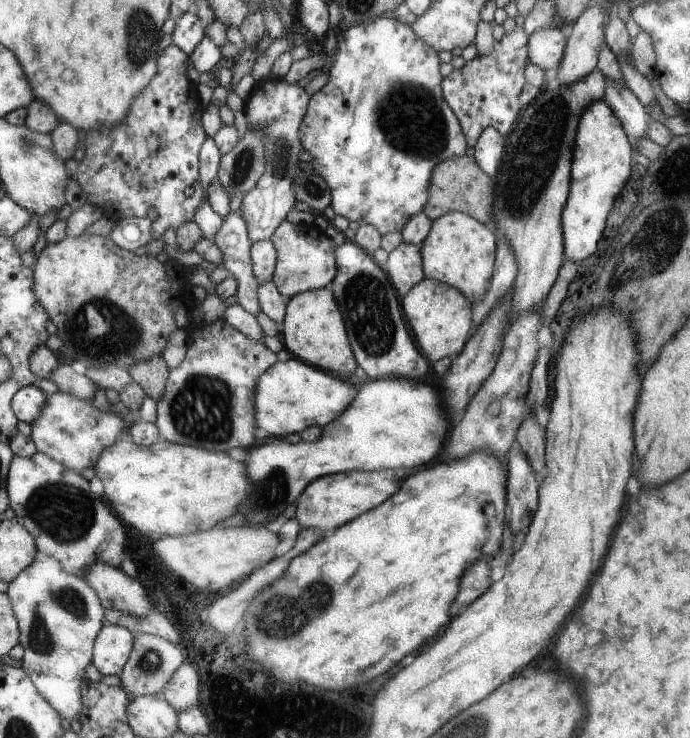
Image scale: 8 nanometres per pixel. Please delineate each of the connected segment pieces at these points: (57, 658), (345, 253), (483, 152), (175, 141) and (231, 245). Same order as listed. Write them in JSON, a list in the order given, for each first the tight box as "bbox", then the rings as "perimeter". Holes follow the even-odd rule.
[{"bbox":[8,551,106,722],"perimeter":[[[37,551],[34,564],[10,583],[8,593],[13,598],[18,620],[21,622],[21,644],[25,648],[23,667],[33,675],[37,689],[45,695],[62,718],[69,722],[77,719],[83,707],[80,690],[82,681],[87,678],[86,666],[93,662],[94,640],[97,640],[98,633],[106,623],[106,608],[102,606],[100,596],[84,579],[64,570],[57,558],[43,555],[40,551]]]},{"bbox":[330,240,430,379],"perimeter":[[[350,240],[337,244],[335,250],[337,273],[330,283],[337,302],[340,304],[341,313],[348,325],[349,341],[352,343],[354,354],[358,354],[358,362],[363,368],[362,377],[366,379],[381,379],[382,376],[424,376],[430,370],[426,356],[418,350],[412,332],[408,330],[402,307],[398,302],[396,288],[392,286],[390,278],[386,276],[381,266],[376,266],[374,260],[364,252],[362,247]]]},{"bbox":[476,126,507,178],"perimeter":[[[489,126],[477,140],[476,161],[486,174],[496,178],[506,150],[507,139],[496,127]]]},{"bbox":[65,43,206,239],"perimeter":[[[172,43],[162,50],[157,66],[156,76],[144,92],[132,102],[128,116],[124,118],[124,121],[109,129],[90,129],[86,133],[85,155],[82,160],[78,162],[74,158],[65,160],[65,168],[71,170],[70,177],[80,184],[90,203],[108,208],[110,204],[114,206],[114,198],[116,198],[120,216],[139,219],[152,218],[153,239],[162,237],[168,229],[177,230],[184,223],[194,221],[196,208],[204,200],[204,188],[202,188],[198,173],[198,152],[200,152],[202,142],[206,140],[206,132],[200,122],[204,108],[200,106],[198,96],[190,98],[188,90],[192,90],[192,88],[180,88],[182,82],[178,82],[178,78],[188,76],[188,56],[184,54],[181,47]],[[152,134],[158,136],[160,146],[158,150],[149,152],[146,143],[148,138],[152,138]],[[98,140],[100,140],[100,180],[98,180],[98,166],[96,166]]]},{"bbox":[214,211,261,317],"perimeter":[[[230,211],[214,235],[214,243],[222,252],[224,267],[237,280],[235,295],[239,306],[256,317],[261,312],[257,295],[259,284],[251,263],[253,241],[248,236],[243,216]]]}]

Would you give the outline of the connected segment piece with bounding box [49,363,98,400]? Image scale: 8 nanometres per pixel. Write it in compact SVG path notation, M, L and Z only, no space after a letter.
M60 363L49 376L56 383L62 393L68 393L81 399L92 399L98 390L97 384L93 383L86 375L80 375L68 364Z

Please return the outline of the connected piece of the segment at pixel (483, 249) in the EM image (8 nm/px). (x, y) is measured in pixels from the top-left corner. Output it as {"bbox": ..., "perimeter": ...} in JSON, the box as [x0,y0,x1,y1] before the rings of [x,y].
{"bbox":[420,211,497,304],"perimeter":[[[450,211],[432,221],[431,231],[420,245],[426,277],[455,286],[472,304],[485,297],[497,254],[496,234],[486,223],[480,224],[478,219],[460,211]]]}

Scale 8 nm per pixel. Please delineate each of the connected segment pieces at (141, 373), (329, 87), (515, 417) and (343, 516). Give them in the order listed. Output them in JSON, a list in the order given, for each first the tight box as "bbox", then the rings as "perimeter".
[{"bbox":[128,356,169,403],"perimeter":[[[162,356],[138,361],[128,371],[133,381],[142,386],[145,396],[150,396],[156,403],[163,397],[169,368]]]},{"bbox":[300,17,468,236],"perimeter":[[[382,17],[366,24],[350,25],[348,30],[338,31],[341,34],[338,38],[334,64],[331,64],[324,50],[320,54],[324,55],[328,62],[328,66],[324,70],[329,74],[328,83],[312,96],[305,120],[301,124],[300,137],[305,146],[304,159],[308,158],[308,162],[316,170],[316,174],[320,175],[330,187],[332,195],[330,205],[336,215],[344,216],[349,222],[354,221],[360,225],[372,225],[376,230],[379,230],[382,236],[401,232],[410,218],[423,212],[429,199],[429,184],[434,167],[447,158],[465,155],[466,148],[468,148],[466,146],[467,138],[464,138],[464,129],[461,126],[460,119],[457,114],[454,114],[449,103],[446,102],[444,88],[440,88],[440,82],[443,82],[443,80],[442,74],[440,74],[439,52],[436,52],[434,47],[431,47],[425,39],[421,39],[412,26],[404,24],[394,17]]]},{"bbox":[446,305,544,462],"perimeter":[[[543,305],[542,310],[540,309],[532,309],[531,313],[526,313],[522,316],[520,316],[519,319],[516,319],[506,330],[504,338],[503,338],[503,346],[501,348],[501,352],[499,354],[499,359],[497,360],[496,366],[494,367],[494,370],[492,371],[492,374],[479,386],[479,389],[474,393],[474,396],[469,400],[469,403],[467,404],[468,408],[466,410],[466,413],[464,414],[464,418],[462,418],[462,421],[457,426],[453,426],[453,429],[450,433],[450,438],[447,438],[446,441],[446,452],[448,452],[448,456],[452,459],[461,459],[462,457],[465,457],[466,455],[471,455],[474,451],[480,450],[480,449],[486,449],[487,451],[490,451],[491,453],[494,453],[499,459],[502,459],[502,462],[507,462],[507,454],[511,450],[512,443],[517,438],[517,430],[520,428],[522,424],[522,420],[524,420],[524,412],[526,412],[526,392],[528,392],[528,382],[532,380],[532,372],[534,365],[536,365],[537,362],[537,356],[538,351],[540,350],[540,342],[538,342],[538,330],[540,328],[544,328],[542,326],[542,317],[541,313],[543,311]]]},{"bbox":[295,469,398,530],"perimeter":[[[392,469],[379,471],[346,471],[317,478],[306,486],[298,500],[295,517],[301,528],[331,530],[360,517],[374,507],[380,506],[398,490],[396,472]]]}]

